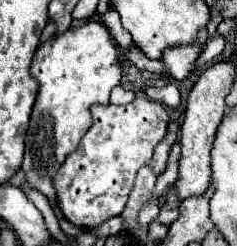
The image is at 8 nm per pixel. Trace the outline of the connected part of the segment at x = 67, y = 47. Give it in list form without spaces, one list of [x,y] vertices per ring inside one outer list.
[[[99,21],[87,23],[43,43],[31,63],[31,75],[37,79],[39,91],[25,137],[25,159],[21,167],[25,183],[21,189],[37,189],[51,201],[57,197],[53,185],[57,171],[91,127],[91,105],[107,105],[111,89],[121,81],[119,49],[107,27],[99,25]]]

